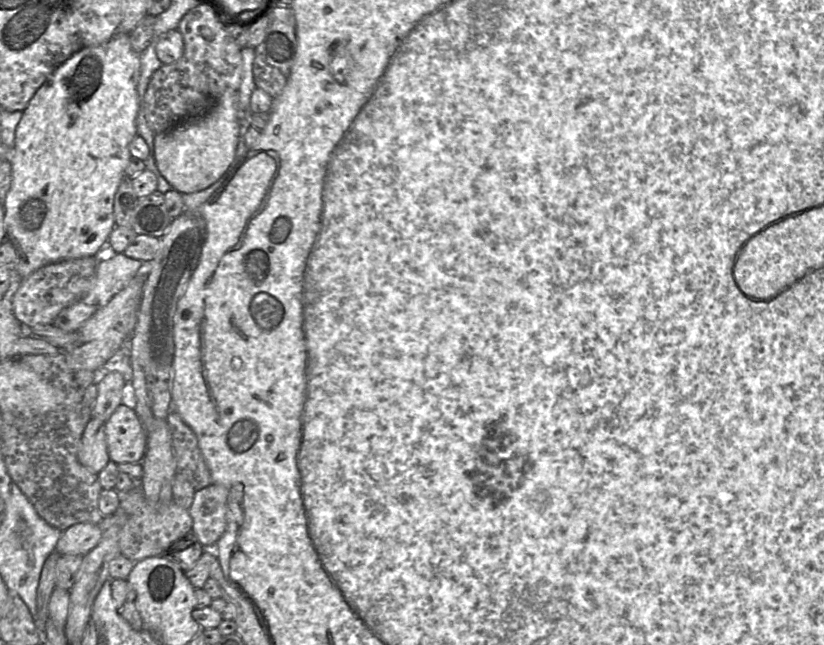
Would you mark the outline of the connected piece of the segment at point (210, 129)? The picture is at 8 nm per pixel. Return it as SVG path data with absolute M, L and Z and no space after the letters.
M227 90L205 113L155 134L156 164L173 189L181 194L199 192L218 181L232 167L239 137L238 101L238 90Z

